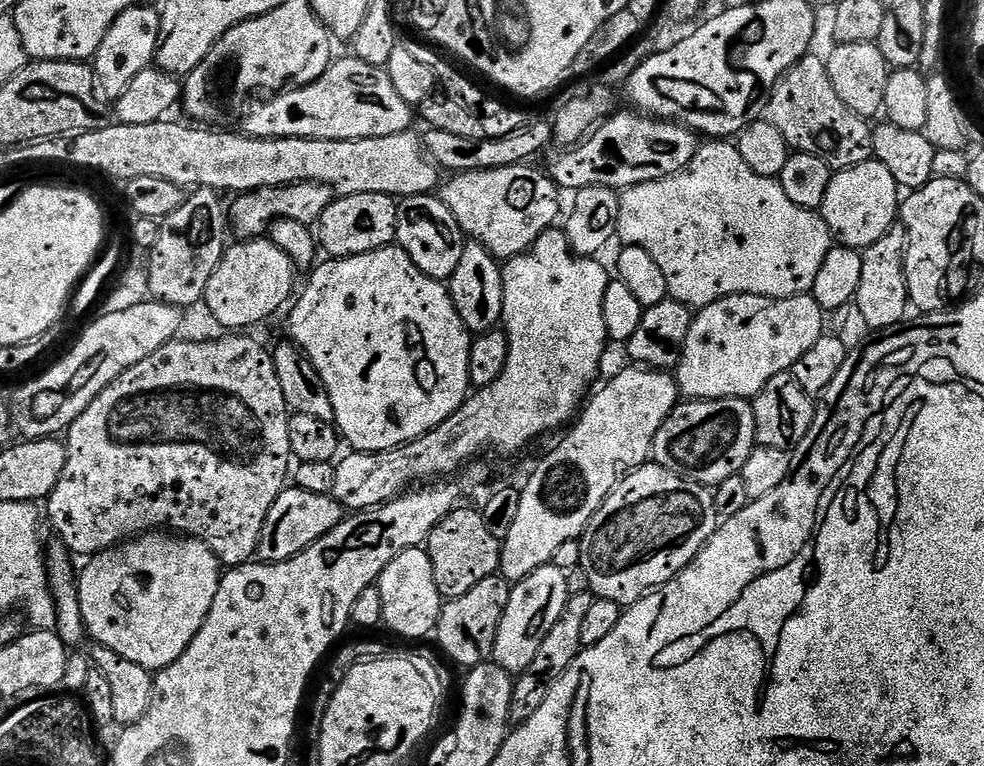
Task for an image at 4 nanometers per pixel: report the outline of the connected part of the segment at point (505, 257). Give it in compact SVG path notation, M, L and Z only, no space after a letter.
M527 163L498 170L461 172L443 181L440 201L454 214L469 241L482 245L497 261L507 262L534 246L538 238L557 223L561 189L551 175L528 168Z

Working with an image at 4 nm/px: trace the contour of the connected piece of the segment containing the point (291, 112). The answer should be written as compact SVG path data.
M355 58L337 59L324 71L322 78L309 84L289 87L273 96L276 96L273 100L264 100L243 113L243 135L263 140L365 140L386 138L413 127L413 105L408 104L398 90L394 90L394 82L390 82L387 71Z

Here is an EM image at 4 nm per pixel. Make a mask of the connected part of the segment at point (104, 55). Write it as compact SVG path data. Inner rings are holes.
M134 6L122 14L110 26L106 38L102 38L102 46L98 46L95 56L90 63L96 73L96 85L105 97L115 98L126 92L126 86L142 74L142 70L153 67L156 58L156 47L160 37L160 13L154 7L140 8Z

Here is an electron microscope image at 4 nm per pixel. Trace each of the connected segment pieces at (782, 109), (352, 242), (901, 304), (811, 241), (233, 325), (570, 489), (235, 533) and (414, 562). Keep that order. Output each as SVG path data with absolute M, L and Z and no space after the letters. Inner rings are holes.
M815 54L803 56L785 72L784 77L772 89L764 116L775 126L782 138L786 138L789 149L814 154L822 158L834 170L858 166L873 159L872 128L863 116L854 114L830 83L828 65Z
M350 194L336 196L322 214L318 225L318 244L328 251L332 258L370 254L379 248L396 244L396 227L398 226L398 204L386 194Z
M897 222L885 236L874 242L874 246L863 249L862 282L858 282L854 308L860 311L860 316L869 324L869 329L893 328L895 324L905 323L909 315L910 301L904 269L907 245L908 231L904 229L903 223Z
M724 138L701 143L697 147L692 161L682 170L633 188L625 188L619 193L619 197L620 209L618 210L618 226L616 227L619 243L624 246L638 246L642 250L646 250L646 254L650 254L650 258L654 258L654 262L658 262L658 267L661 268L663 276L666 277L669 297L682 302L693 310L705 308L734 294L758 294L777 300L778 298L790 298L791 296L803 296L811 293L814 278L818 278L818 269L822 266L822 261L825 260L828 251L834 247L832 231L826 226L826 222L819 214L811 208L794 206L794 202L790 202L790 198L786 195L786 190L782 190L779 179L754 174L754 170L750 170L750 166L746 166L739 147Z
M244 238L236 243L240 244L234 245L233 248L231 245L225 251L222 262L218 262L218 270L214 270L214 278L210 278L206 286L203 303L208 304L209 314L224 327L221 329L252 330L255 324L270 319L284 303L287 305L293 299L298 270L293 266L289 256L278 246L274 246L271 238Z
M643 366L627 367L622 369L605 388L597 387L591 393L578 419L567 429L568 437L553 452L546 453L537 462L532 477L522 484L520 488L522 502L518 515L512 524L510 534L506 534L506 538L502 541L500 549L499 575L505 580L509 582L525 580L534 570L551 564L554 553L565 542L579 540L584 535L590 518L594 518L602 502L620 483L625 473L649 463L654 434L658 434L662 422L678 403L676 378L668 372L658 372Z
M252 334L220 335L224 336L218 337L217 340L184 340L185 338L177 338L166 346L162 346L162 350L154 350L154 354L142 358L142 362L138 362L138 366L130 366L130 370L126 370L118 379L114 382L110 382L106 386L106 390L102 390L102 394L98 394L98 398L94 398L94 402L90 402L90 406L86 406L86 410L82 410L82 414L78 414L78 418L75 422L67 428L66 447L68 449L68 457L66 458L66 466L62 470L62 478L58 478L58 486L54 486L54 490L46 497L46 505L48 504L48 516L46 512L46 520L47 523L48 520L52 523L53 530L60 535L57 536L59 543L65 544L69 552L75 554L77 557L84 556L83 558L91 558L105 548L112 548L121 542L140 537L149 530L171 530L173 533L183 534L185 537L201 540L213 551L213 554L220 560L221 565L224 566L249 563L249 561L259 553L262 522L266 522L266 514L270 514L270 506L274 506L276 499L284 493L285 487L290 480L290 469L294 464L294 457L290 450L290 426L288 425L290 409L286 398L282 394L282 382L278 382L278 370L272 361L272 352L269 351L269 349L264 349L263 346L252 337Z
M427 547L402 550L402 554L398 554L394 562L386 566L386 570L382 570L378 587L382 594L382 624L385 629L388 627L408 640L420 640L423 636L431 637L435 633L442 597L438 582L434 582L434 562L430 562Z

